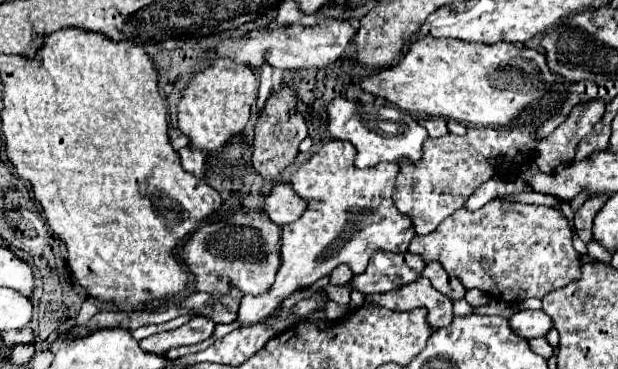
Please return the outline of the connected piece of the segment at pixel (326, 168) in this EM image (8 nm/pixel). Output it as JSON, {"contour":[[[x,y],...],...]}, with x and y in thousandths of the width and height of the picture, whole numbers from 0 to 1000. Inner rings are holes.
{"contour":[[[536,379],[526,396],[519,396],[503,434],[497,434],[490,450],[484,450],[484,461],[471,477],[471,499],[474,515],[500,547],[500,564],[490,575],[490,585],[474,602],[464,607],[458,618],[458,667],[455,667],[455,726],[445,748],[442,775],[419,797],[396,797],[390,813],[390,835],[387,835],[387,878],[416,878],[426,862],[432,862],[455,818],[461,802],[474,797],[477,786],[487,786],[490,775],[506,775],[513,759],[532,748],[539,737],[539,726],[545,726],[549,715],[561,715],[571,743],[587,743],[600,688],[607,678],[623,678],[623,683],[659,683],[659,661],[665,656],[665,645],[672,640],[672,618],[665,607],[662,585],[652,585],[636,547],[636,520],[639,520],[639,488],[646,477],[646,450],[642,444],[610,444],[604,455],[591,455],[581,461],[574,455],[574,396],[568,385],[555,385],[555,379]]]}

